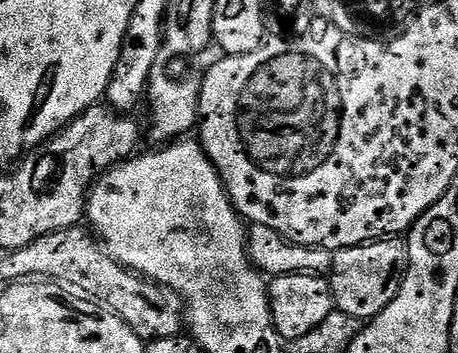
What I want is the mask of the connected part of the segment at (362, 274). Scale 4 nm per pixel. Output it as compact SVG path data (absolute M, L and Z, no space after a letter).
M399 237L369 241L365 245L354 245L340 249L331 258L329 280L335 309L345 315L360 319L375 317L397 295L407 273L407 242Z

